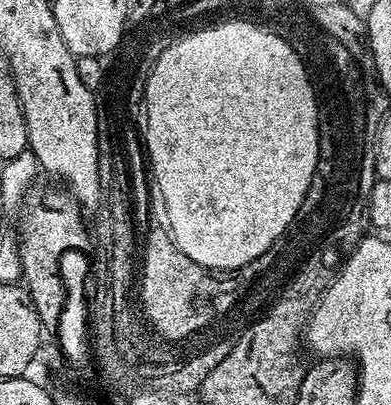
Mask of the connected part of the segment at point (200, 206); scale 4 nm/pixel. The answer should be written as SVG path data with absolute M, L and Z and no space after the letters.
M229 26L220 31L206 31L201 37L195 39L187 39L187 43L183 40L177 41L171 48L165 49L161 57L156 60L155 66L150 71L147 78L146 94L145 94L145 120L147 119L147 139L145 135L145 151L149 156L149 169L155 174L155 181L153 183L157 186L157 193L164 198L165 209L167 210L167 226L170 228L171 235L175 239L175 243L182 249L185 256L191 258L197 265L208 267L213 270L235 270L238 267L247 267L248 265L258 261L262 254L267 253L269 245L273 245L273 241L277 241L277 237L281 237L281 233L285 233L287 226L293 221L293 215L297 209L304 206L303 198L309 189L309 185L313 181L310 170L313 167L314 161L319 154L315 144L315 130L316 130L316 104L315 94L313 93L313 85L309 81L309 77L305 73L305 65L295 55L288 53L284 47L277 45L277 41L271 40L270 36L265 36L262 31L255 31L254 28L248 26Z

